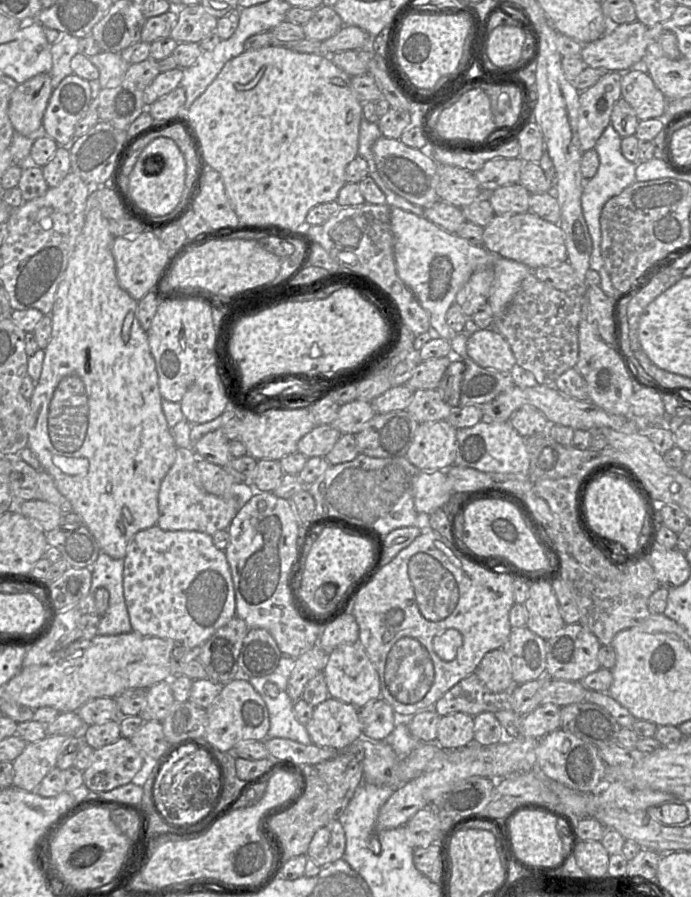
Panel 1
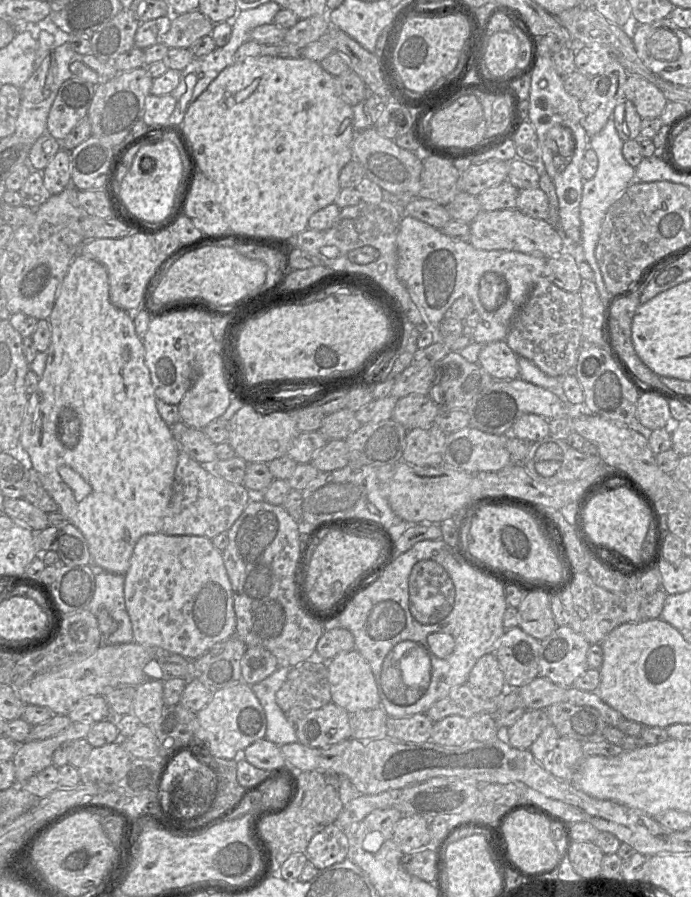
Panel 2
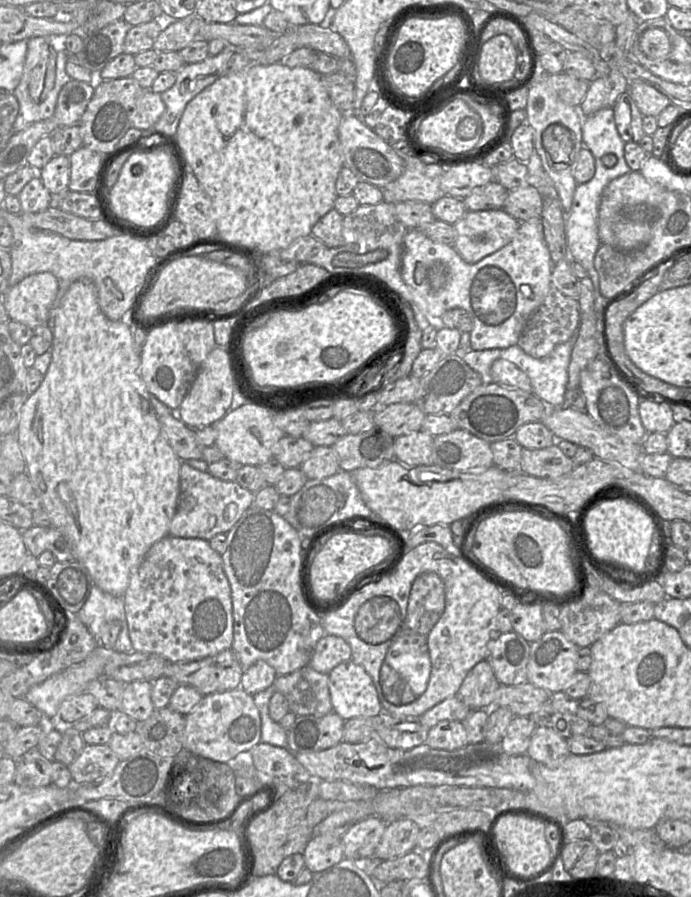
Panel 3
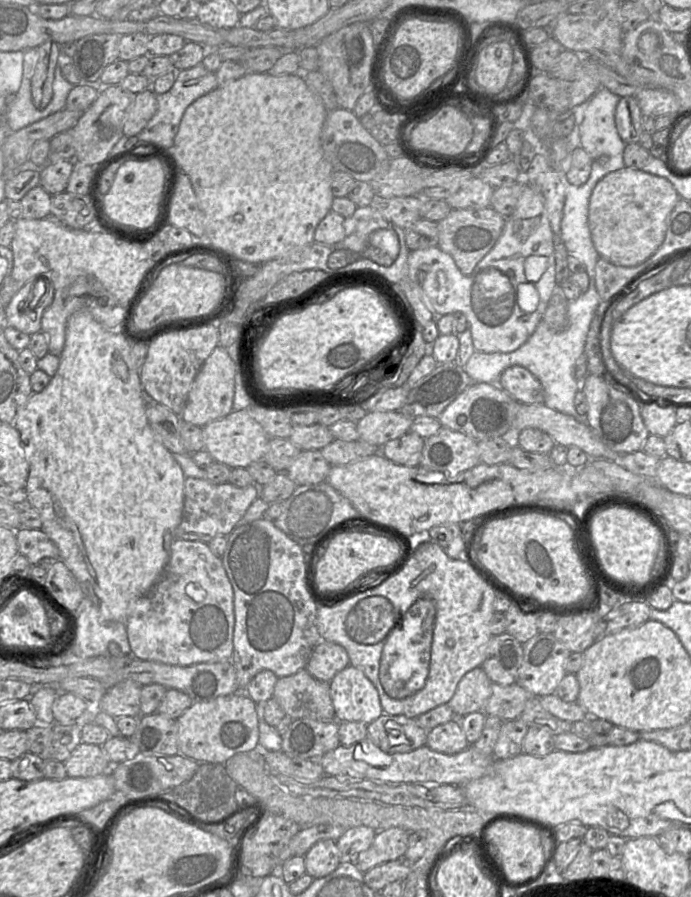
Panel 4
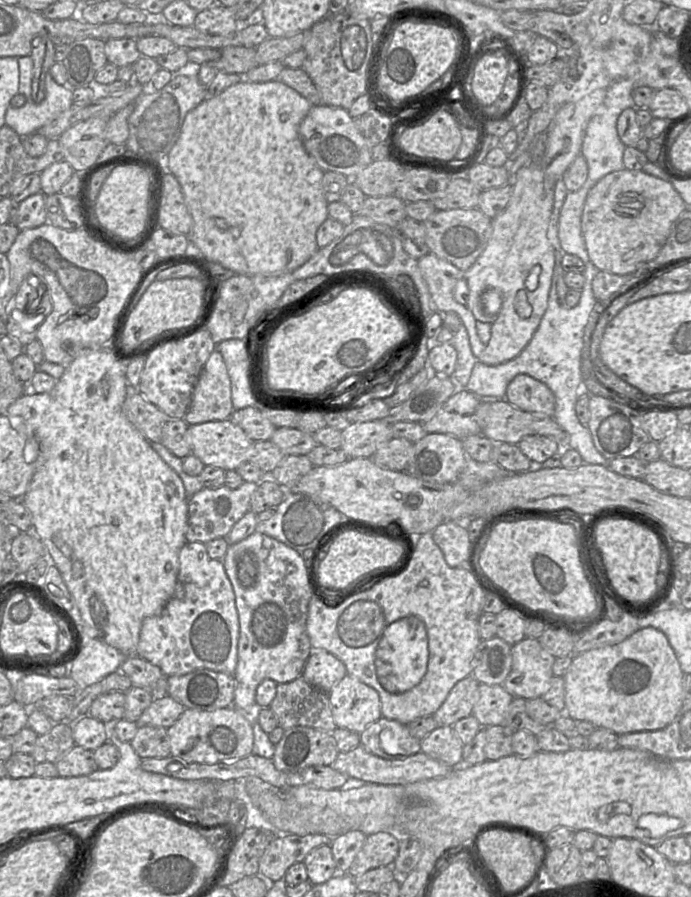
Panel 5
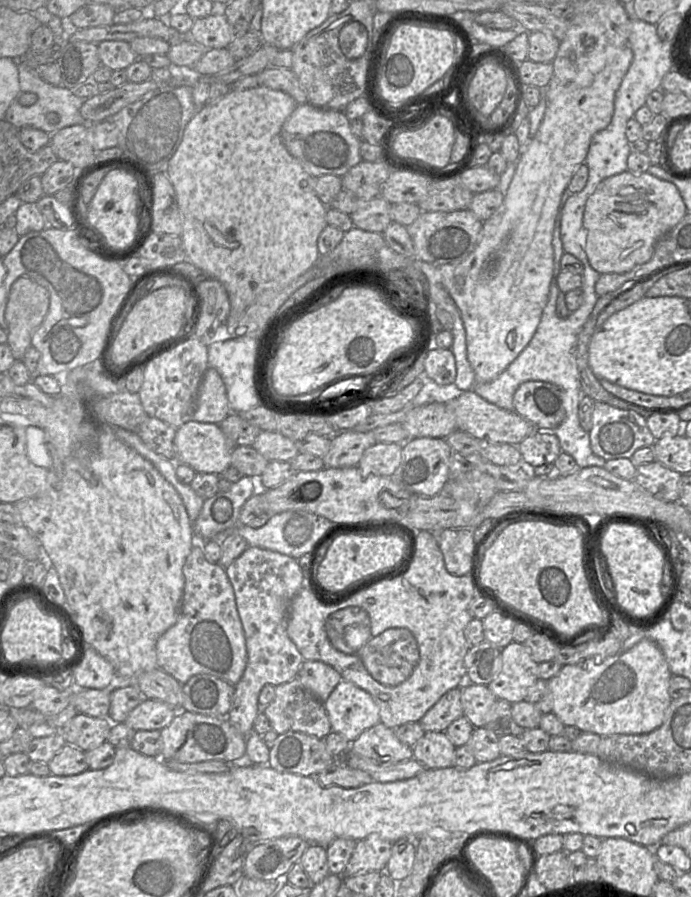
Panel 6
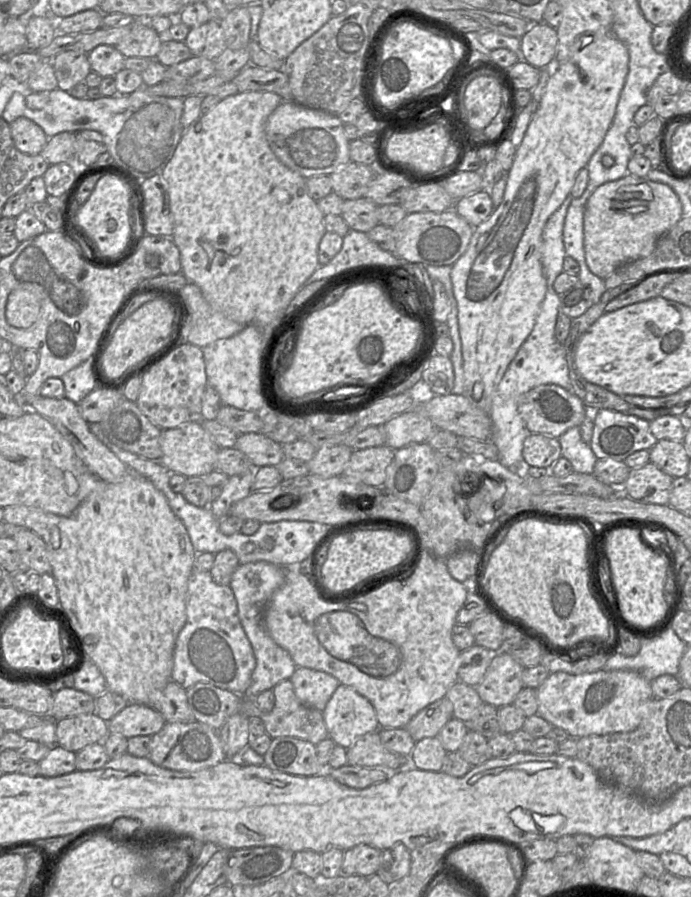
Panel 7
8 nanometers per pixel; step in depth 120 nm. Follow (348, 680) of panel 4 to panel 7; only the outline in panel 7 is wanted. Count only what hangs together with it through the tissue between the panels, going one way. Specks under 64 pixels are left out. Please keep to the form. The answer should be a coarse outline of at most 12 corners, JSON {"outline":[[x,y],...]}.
{"outline":[[342,684],[322,714],[346,749],[380,729],[372,704]]}

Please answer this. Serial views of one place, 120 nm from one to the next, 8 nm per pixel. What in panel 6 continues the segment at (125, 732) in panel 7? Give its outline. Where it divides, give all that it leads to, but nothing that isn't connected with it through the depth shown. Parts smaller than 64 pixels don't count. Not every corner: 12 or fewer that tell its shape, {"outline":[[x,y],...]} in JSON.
{"outline":[[144,698],[124,723],[134,731],[161,730],[178,711]]}

